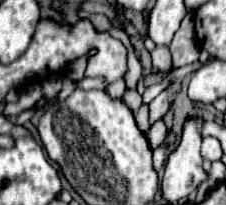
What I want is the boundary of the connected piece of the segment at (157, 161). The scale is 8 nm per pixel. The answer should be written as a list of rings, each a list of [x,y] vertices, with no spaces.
[[[169,134],[169,138],[167,138],[167,142],[163,144],[163,146],[159,146],[157,150],[153,150],[153,168],[161,174],[161,170],[163,170],[163,164],[165,164],[165,146],[169,144],[173,140],[173,134]]]

